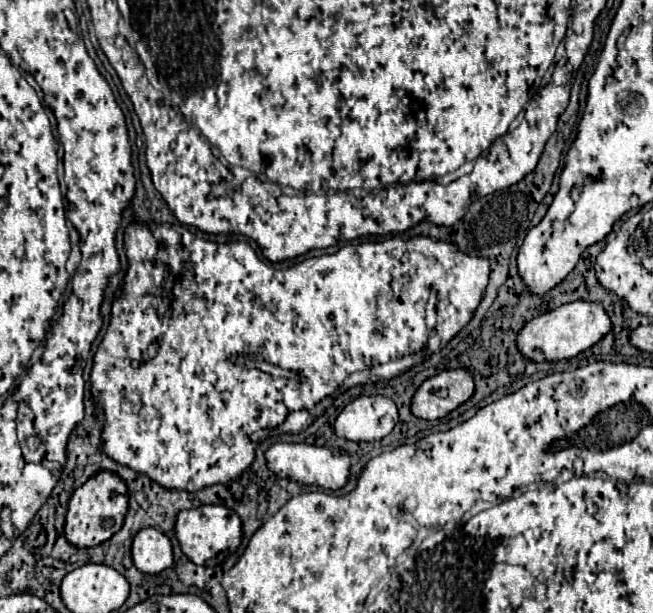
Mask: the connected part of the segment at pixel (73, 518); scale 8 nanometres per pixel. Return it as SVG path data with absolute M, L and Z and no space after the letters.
M109 470L97 472L81 488L77 488L69 500L69 512L65 524L67 540L77 548L89 548L109 540L115 532L121 530L127 506L129 506L129 490L123 478Z

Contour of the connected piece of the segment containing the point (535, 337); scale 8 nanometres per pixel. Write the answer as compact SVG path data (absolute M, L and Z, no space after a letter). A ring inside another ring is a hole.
M577 300L577 302L563 304L547 314L541 314L541 316L529 320L517 332L517 350L531 362L565 360L565 358L573 358L579 352L597 344L609 330L611 330L611 320L599 304Z

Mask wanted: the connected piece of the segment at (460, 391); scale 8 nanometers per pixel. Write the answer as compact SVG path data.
M445 370L427 378L411 400L411 412L423 420L437 420L471 398L475 390L467 370Z

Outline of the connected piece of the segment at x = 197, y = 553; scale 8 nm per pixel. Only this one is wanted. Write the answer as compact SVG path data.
M219 504L181 510L177 514L177 522L175 522L175 536L181 544L183 554L191 562L201 564L201 566L217 566L239 548L239 544L241 544L241 520L233 510L219 506Z

